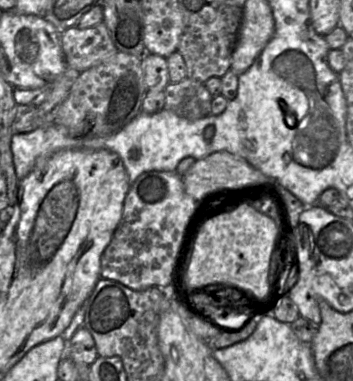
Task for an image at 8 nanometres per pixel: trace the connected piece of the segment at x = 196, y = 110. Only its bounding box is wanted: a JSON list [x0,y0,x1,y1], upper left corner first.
[165,77,213,121]

